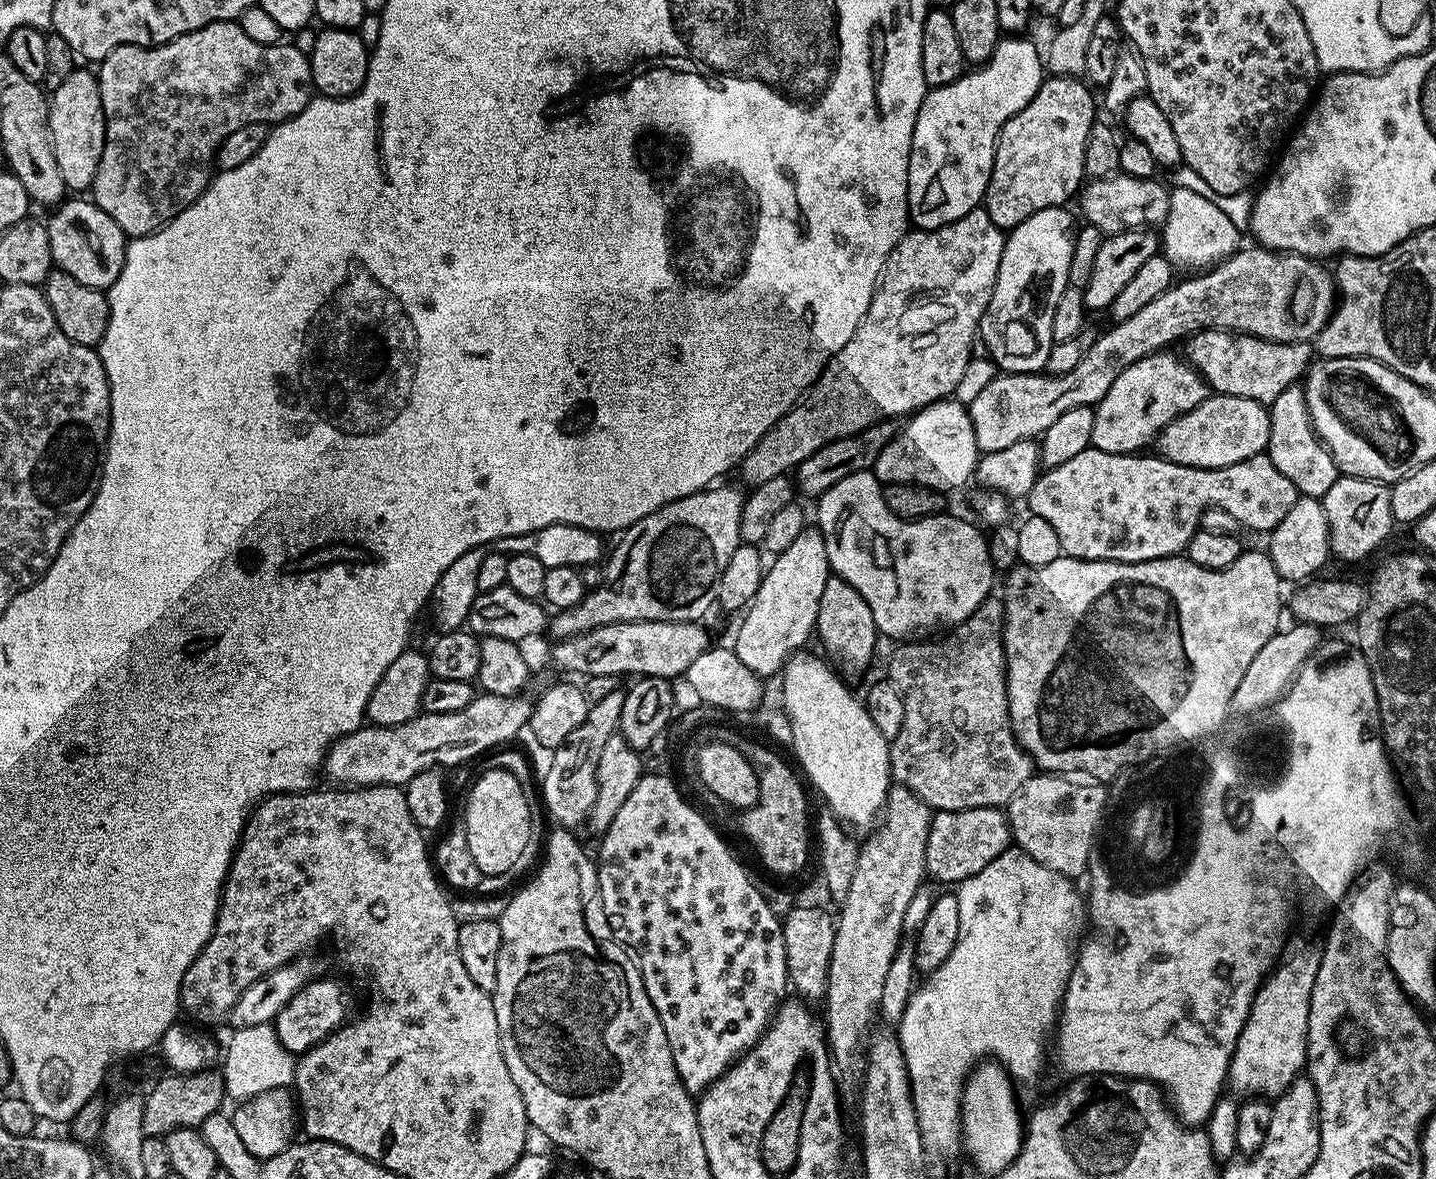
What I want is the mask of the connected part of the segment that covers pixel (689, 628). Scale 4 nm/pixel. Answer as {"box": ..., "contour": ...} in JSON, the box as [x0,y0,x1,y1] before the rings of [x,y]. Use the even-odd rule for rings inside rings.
{"box":[551,622,710,678],"contour":[[[622,622],[610,626],[598,626],[586,634],[578,634],[569,640],[555,641],[551,646],[552,660],[564,672],[577,672],[580,678],[610,674],[617,678],[632,676],[683,677],[690,662],[698,658],[710,646],[708,632],[703,623],[690,622]]]}

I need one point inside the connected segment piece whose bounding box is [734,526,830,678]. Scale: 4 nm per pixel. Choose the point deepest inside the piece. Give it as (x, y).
(782, 616)

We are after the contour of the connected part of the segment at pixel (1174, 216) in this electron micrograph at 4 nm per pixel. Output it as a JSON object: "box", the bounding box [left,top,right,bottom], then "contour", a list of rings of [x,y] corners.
{"box":[1160,187,1242,270],"contour":[[[1173,187],[1168,201],[1170,210],[1163,222],[1160,240],[1163,255],[1173,265],[1190,266],[1192,270],[1200,270],[1227,259],[1239,249],[1241,243],[1239,240],[1242,236],[1240,229],[1234,226],[1218,206],[1214,205],[1212,199],[1204,198],[1185,187]]]}

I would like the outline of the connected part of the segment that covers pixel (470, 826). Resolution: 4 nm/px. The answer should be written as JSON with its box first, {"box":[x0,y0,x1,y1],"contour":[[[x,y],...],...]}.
{"box":[464,768,532,877],"contour":[[[486,768],[479,773],[480,777],[472,784],[468,792],[468,801],[464,804],[464,841],[470,846],[472,866],[481,877],[500,876],[508,872],[524,856],[528,843],[532,840],[532,808],[528,795],[524,792],[521,780],[507,768]]]}

